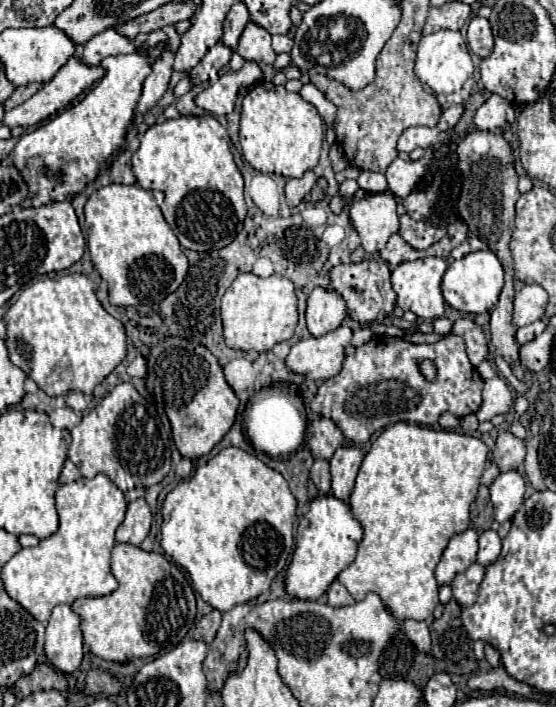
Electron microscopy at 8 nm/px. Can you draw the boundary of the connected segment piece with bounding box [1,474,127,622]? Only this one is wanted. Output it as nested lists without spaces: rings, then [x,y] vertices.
[[[105,476],[79,478],[71,484],[61,484],[55,492],[59,530],[41,540],[35,548],[21,548],[1,570],[7,594],[17,600],[39,622],[47,622],[53,606],[73,604],[83,596],[105,596],[117,588],[109,570],[115,532],[125,520],[125,494]]]

